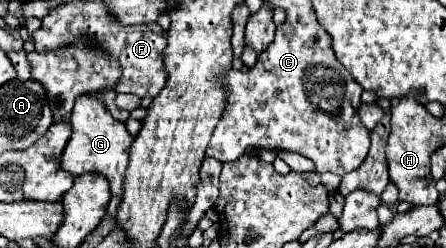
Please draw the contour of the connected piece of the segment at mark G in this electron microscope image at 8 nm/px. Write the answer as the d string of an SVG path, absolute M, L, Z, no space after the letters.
M80 95L72 109L72 137L62 153L62 169L68 173L100 173L108 177L112 195L122 195L124 171L128 167L128 149L134 137L128 133L126 125L116 121L100 99L92 95Z

